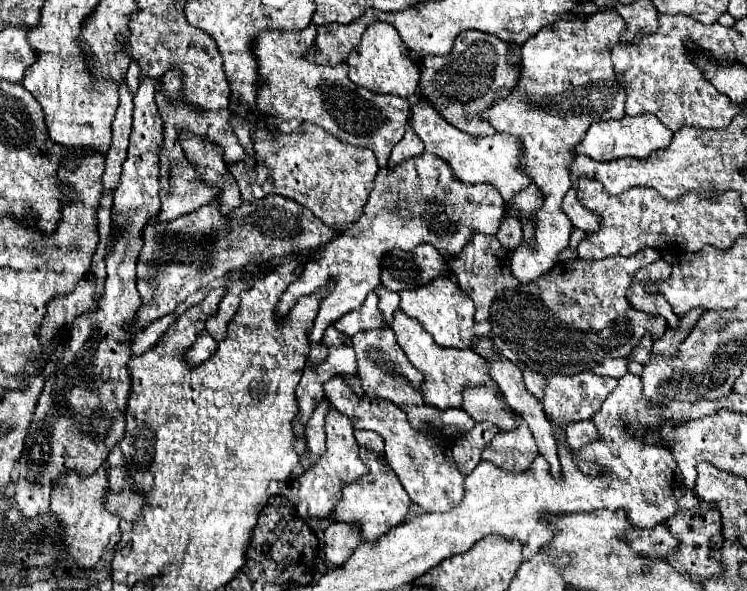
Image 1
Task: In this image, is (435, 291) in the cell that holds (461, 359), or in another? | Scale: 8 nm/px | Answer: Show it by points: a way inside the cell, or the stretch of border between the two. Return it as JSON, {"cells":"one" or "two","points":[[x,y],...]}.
{"cells":"two","points":[[399,309],[402,309],[404,314],[407,314],[410,318],[415,318],[420,322],[422,328],[434,338],[436,344],[459,349],[471,348]]}

